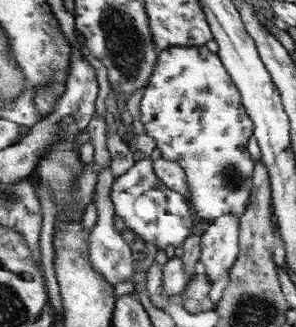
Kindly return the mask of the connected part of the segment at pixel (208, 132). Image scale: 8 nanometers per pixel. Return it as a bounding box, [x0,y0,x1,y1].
[138,45,253,223]

